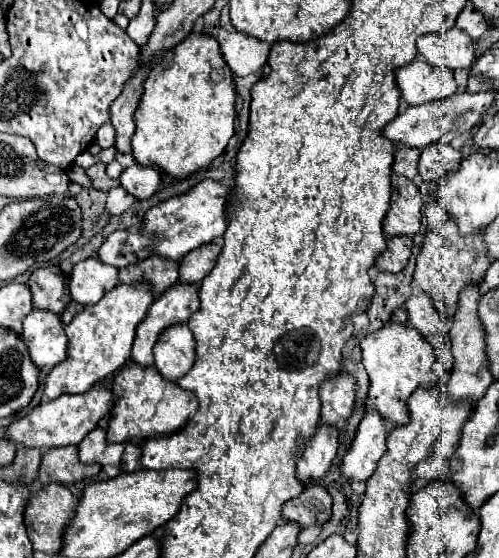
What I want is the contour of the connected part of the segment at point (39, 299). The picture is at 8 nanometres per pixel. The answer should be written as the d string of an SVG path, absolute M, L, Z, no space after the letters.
M57 266L33 270L29 278L29 288L33 292L33 306L41 310L61 314L71 302L65 288L65 276Z

